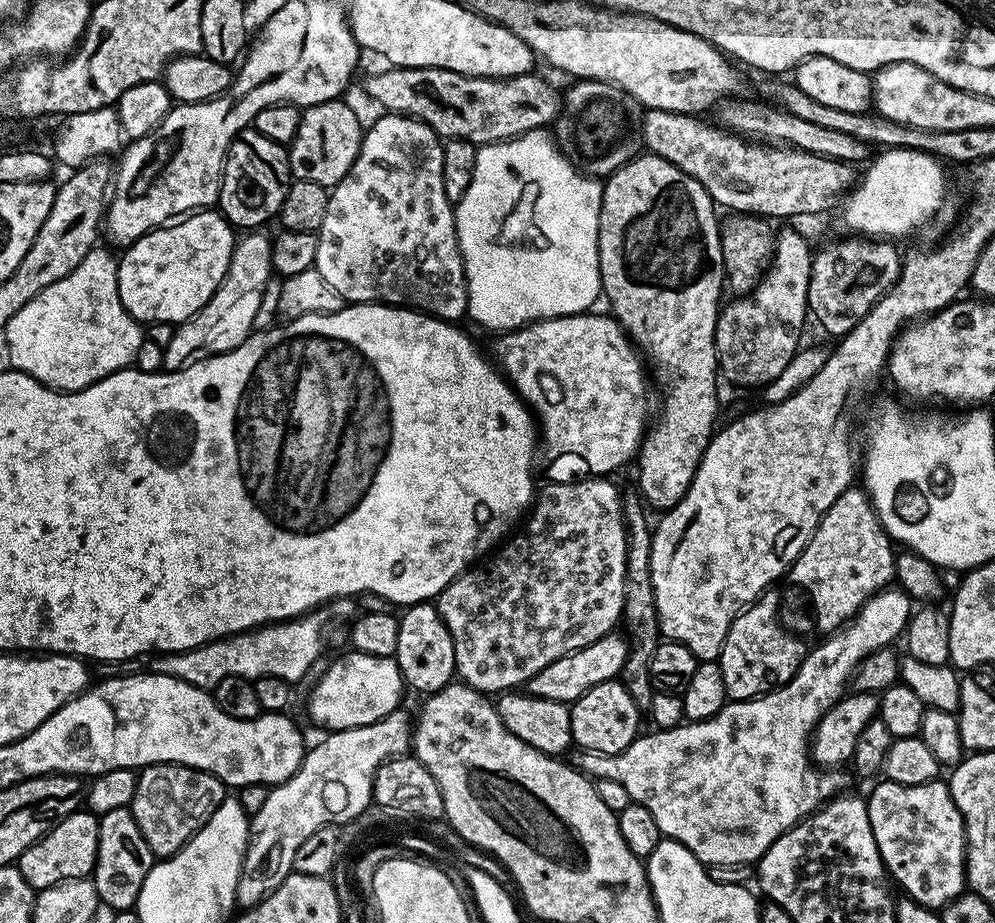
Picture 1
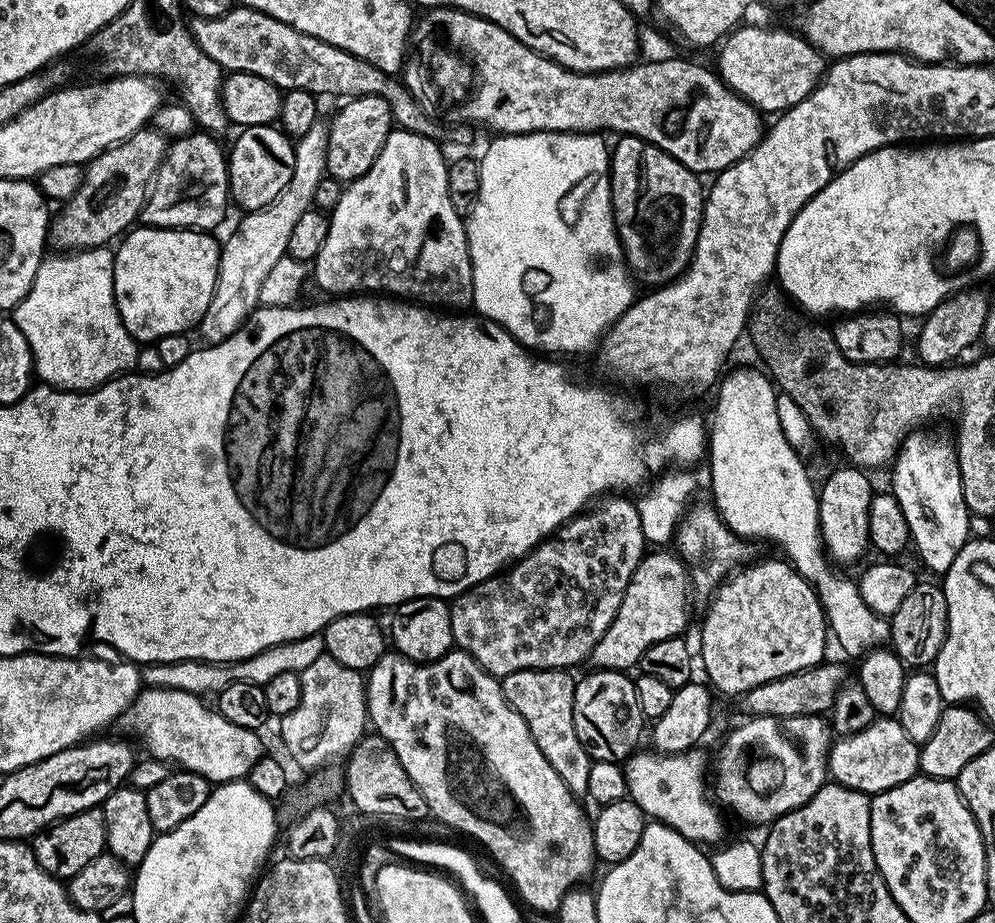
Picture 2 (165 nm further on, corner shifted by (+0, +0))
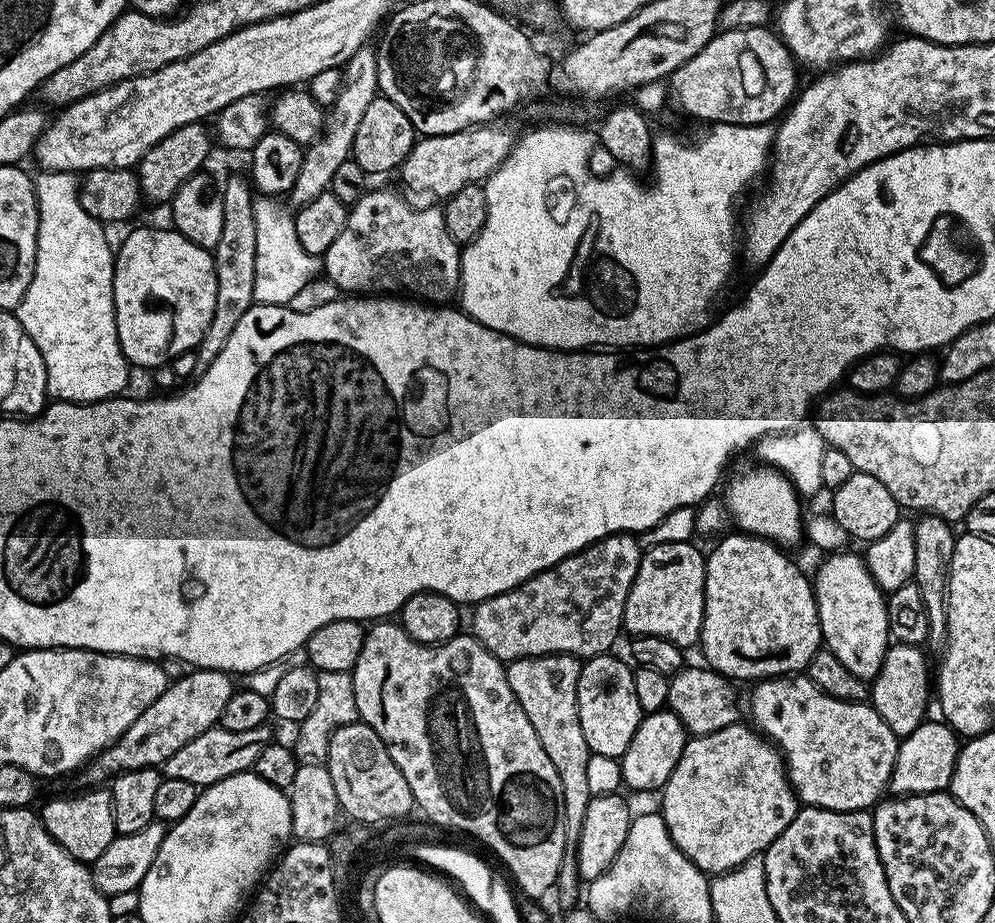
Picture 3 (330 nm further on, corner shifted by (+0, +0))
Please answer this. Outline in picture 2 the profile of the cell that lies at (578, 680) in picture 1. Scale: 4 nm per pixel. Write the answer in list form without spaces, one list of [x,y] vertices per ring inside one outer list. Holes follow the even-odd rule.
[[[652,551],[640,560],[631,582],[626,586],[622,606],[618,606],[618,614],[614,614],[614,622],[610,622],[606,634],[594,646],[590,657],[593,669],[605,672],[635,669],[642,654],[646,654],[654,642],[674,638],[685,631],[683,628],[688,624],[688,596],[690,597],[686,565],[675,551]]]

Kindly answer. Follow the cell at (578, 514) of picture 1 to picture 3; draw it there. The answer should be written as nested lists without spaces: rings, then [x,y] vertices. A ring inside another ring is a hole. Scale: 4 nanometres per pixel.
[[[635,535],[602,538],[509,592],[481,600],[471,609],[471,635],[501,662],[527,656],[605,655],[624,627],[626,598],[638,574],[641,555]]]

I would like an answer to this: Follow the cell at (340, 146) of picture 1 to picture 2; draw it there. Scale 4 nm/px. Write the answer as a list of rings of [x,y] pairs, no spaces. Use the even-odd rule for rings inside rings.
[[[357,96],[349,99],[330,120],[328,129],[328,149],[326,150],[327,175],[341,182],[356,180],[370,166],[374,166],[374,158],[378,158],[378,150],[386,142],[386,138],[394,130],[392,111],[384,96]]]

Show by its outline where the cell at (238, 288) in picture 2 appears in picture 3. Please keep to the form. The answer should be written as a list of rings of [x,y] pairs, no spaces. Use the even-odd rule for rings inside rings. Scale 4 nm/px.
[[[365,46],[348,59],[342,68],[343,84],[337,100],[333,102],[326,116],[323,132],[315,142],[303,149],[301,169],[297,180],[290,191],[293,205],[299,206],[310,202],[310,198],[318,198],[318,194],[331,189],[331,180],[338,166],[350,158],[354,134],[358,134],[358,122],[362,122],[362,114],[370,102],[378,95],[378,66],[376,65],[376,48]]]

